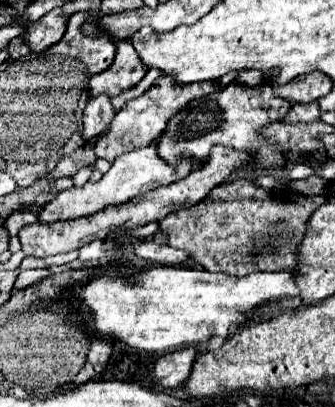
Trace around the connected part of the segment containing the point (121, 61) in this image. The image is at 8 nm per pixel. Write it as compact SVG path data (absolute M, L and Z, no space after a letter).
M117 41L117 55L113 65L91 77L91 97L99 93L107 93L109 97L119 95L121 91L131 89L137 85L147 73L147 67L139 61L139 55L135 53L133 45L129 41Z

